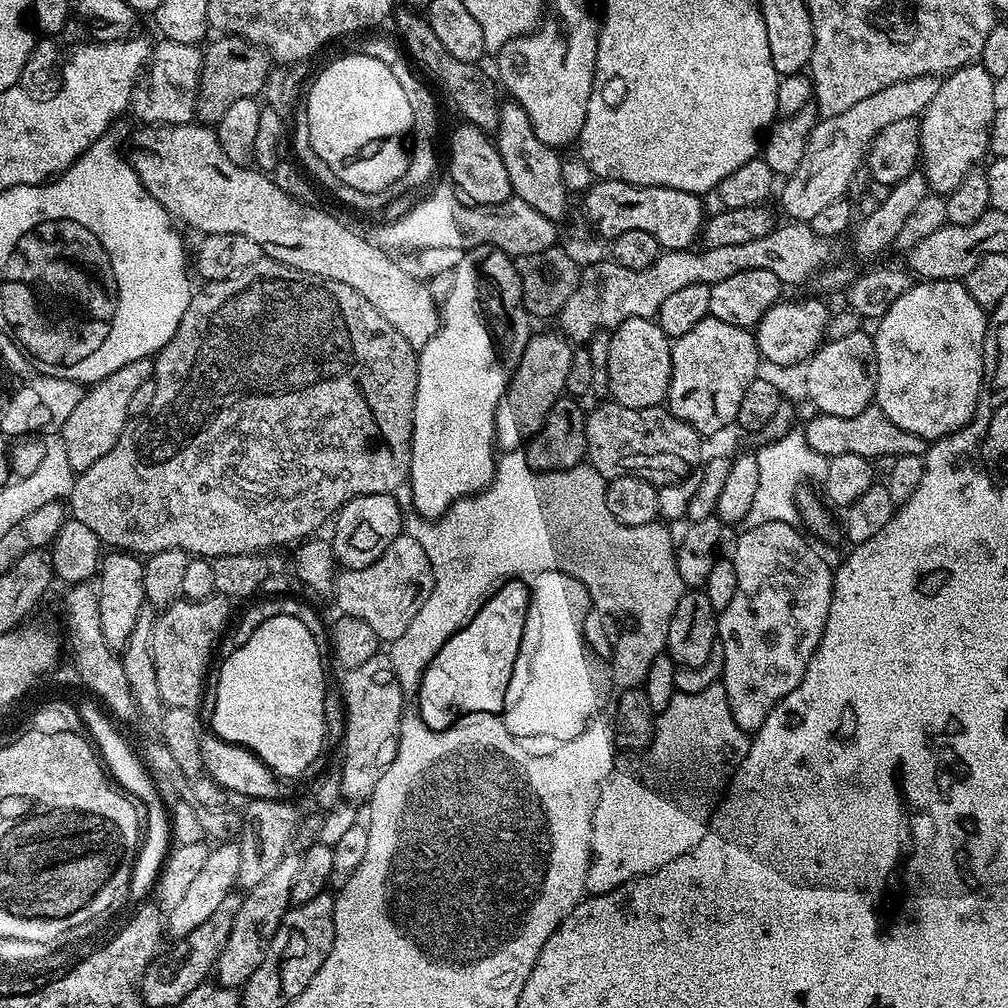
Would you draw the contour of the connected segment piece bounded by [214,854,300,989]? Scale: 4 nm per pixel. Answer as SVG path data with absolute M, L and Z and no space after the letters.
M289 854L274 866L266 878L256 880L253 888L246 892L242 902L242 910L238 910L238 918L234 918L234 930L230 930L230 939L226 942L226 950L222 950L220 961L214 969L215 979L223 988L239 989L262 966L264 957L268 955L268 947L279 930L285 914L292 904L292 887L294 877L298 874L300 856Z

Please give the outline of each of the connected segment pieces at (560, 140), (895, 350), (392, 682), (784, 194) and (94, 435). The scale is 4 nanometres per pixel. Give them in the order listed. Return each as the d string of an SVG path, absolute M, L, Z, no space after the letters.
M541 23L528 35L511 40L495 57L495 75L498 80L500 75L502 88L504 83L505 90L512 95L509 97L526 110L534 126L534 134L538 134L546 146L557 150L564 150L567 144L575 145L579 141L592 93L594 67L590 40L576 32L563 30L560 24Z
M925 280L923 282L913 283L912 287L886 310L886 314L881 316L875 325L874 339L876 342L876 398L875 403L894 422L894 426L902 426L902 430L910 430L910 434L918 434L924 440L929 442L941 440L944 436L949 436L960 428L965 428L976 415L976 403L980 401L980 393L984 387L986 373L984 370L984 342L988 338L989 317L986 315L986 309L978 306L974 298L966 290L963 282L958 280Z
M377 654L344 675L344 757L340 760L340 794L348 802L367 802L378 786L378 778L394 762L400 741L400 721L406 697L392 668L392 657Z
M919 76L894 82L894 86L886 86L886 90L878 90L878 94L870 94L870 98L862 98L862 102L850 106L843 114L834 114L817 119L808 135L806 154L802 154L802 162L798 162L798 170L783 181L784 189L780 192L780 208L787 219L792 222L811 222L814 214L819 214L830 202L845 199L850 178L854 172L865 163L867 150L872 145L872 139L878 130L890 126L890 122L902 122L902 118L919 117L934 102L934 94L938 94L940 80L935 76Z
M151 359L126 362L126 366L114 370L114 374L106 374L106 378L95 381L85 391L84 397L78 406L74 406L70 418L66 418L58 433L64 439L66 458L70 460L73 472L85 472L94 466L94 462L98 462L98 458L106 458L106 454L114 450L114 442L118 442L122 430L130 422L130 398L137 392L138 386L142 386L142 382L152 379L152 366Z

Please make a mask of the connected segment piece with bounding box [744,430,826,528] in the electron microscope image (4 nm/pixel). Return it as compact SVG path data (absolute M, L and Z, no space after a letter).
M790 430L786 435L779 436L776 440L768 440L764 444L761 450L755 453L759 469L758 491L744 524L749 528L762 526L766 522L796 524L801 519L798 503L800 483L807 476L819 477L823 473L826 458L808 445L807 436L800 430Z

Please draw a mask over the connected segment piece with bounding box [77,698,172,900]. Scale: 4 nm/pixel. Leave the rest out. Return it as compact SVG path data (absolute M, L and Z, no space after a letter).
M87 698L78 704L78 712L83 720L87 735L92 739L101 761L113 781L131 798L134 799L144 811L144 837L136 854L136 860L132 866L132 874L129 880L128 894L137 900L145 899L149 891L152 892L164 861L170 850L170 838L172 839L172 822L166 812L167 804L155 780L152 778L143 759L132 750L127 740L118 732L118 727L113 719L101 708L101 705L92 698Z

